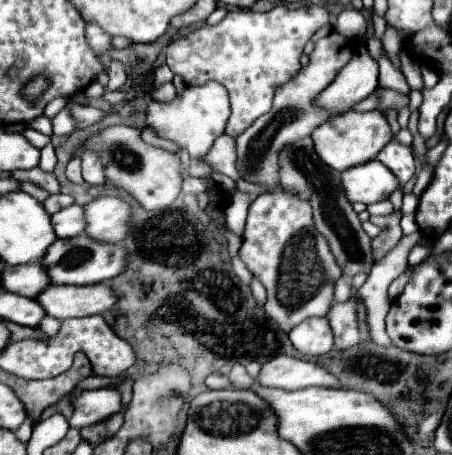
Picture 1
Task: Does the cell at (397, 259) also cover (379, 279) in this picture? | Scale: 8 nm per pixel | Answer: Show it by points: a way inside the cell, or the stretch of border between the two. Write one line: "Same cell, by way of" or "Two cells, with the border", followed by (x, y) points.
Same cell, by way of (389, 268)

